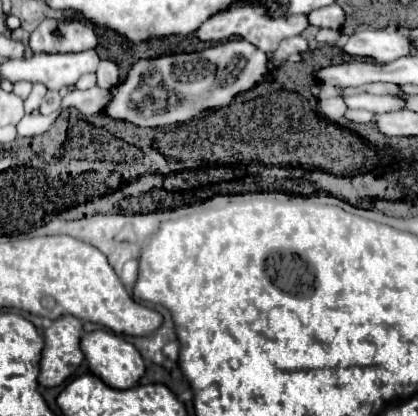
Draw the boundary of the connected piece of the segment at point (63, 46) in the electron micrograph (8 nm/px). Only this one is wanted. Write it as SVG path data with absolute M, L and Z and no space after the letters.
M49 19L43 21L29 37L29 47L33 53L81 53L81 51L89 51L97 47L97 35L93 33L91 27L79 23L79 21L71 21L71 23L61 23L57 19Z

